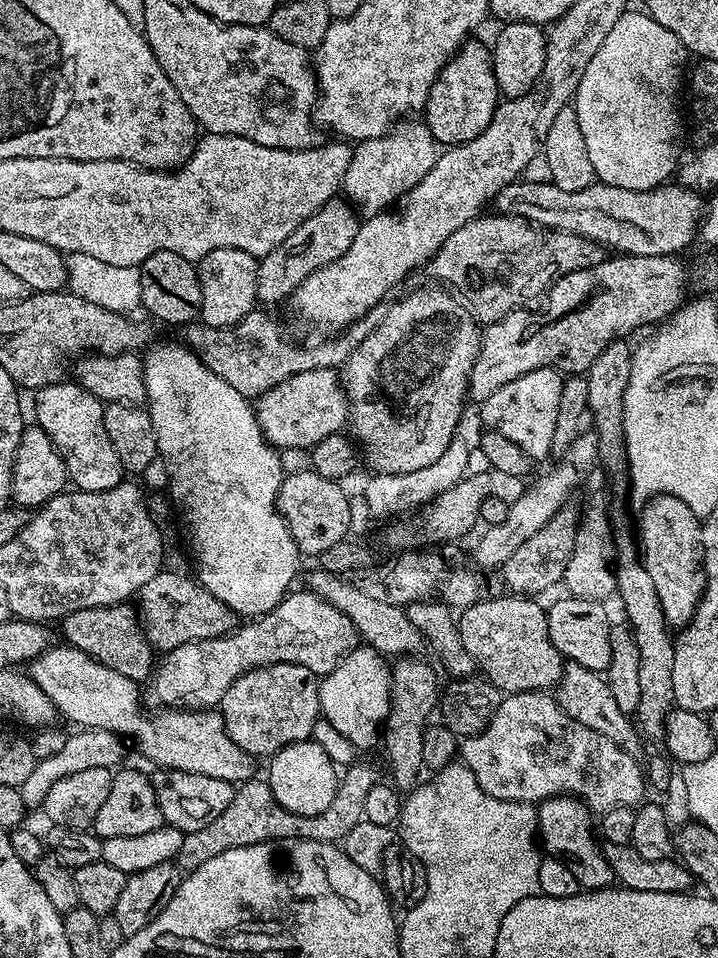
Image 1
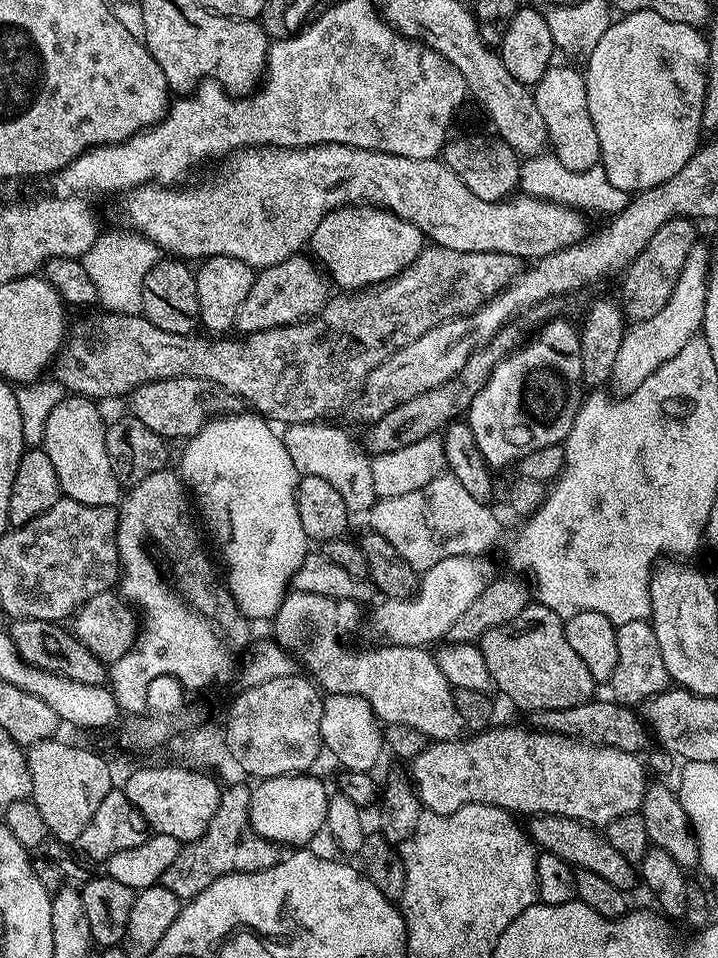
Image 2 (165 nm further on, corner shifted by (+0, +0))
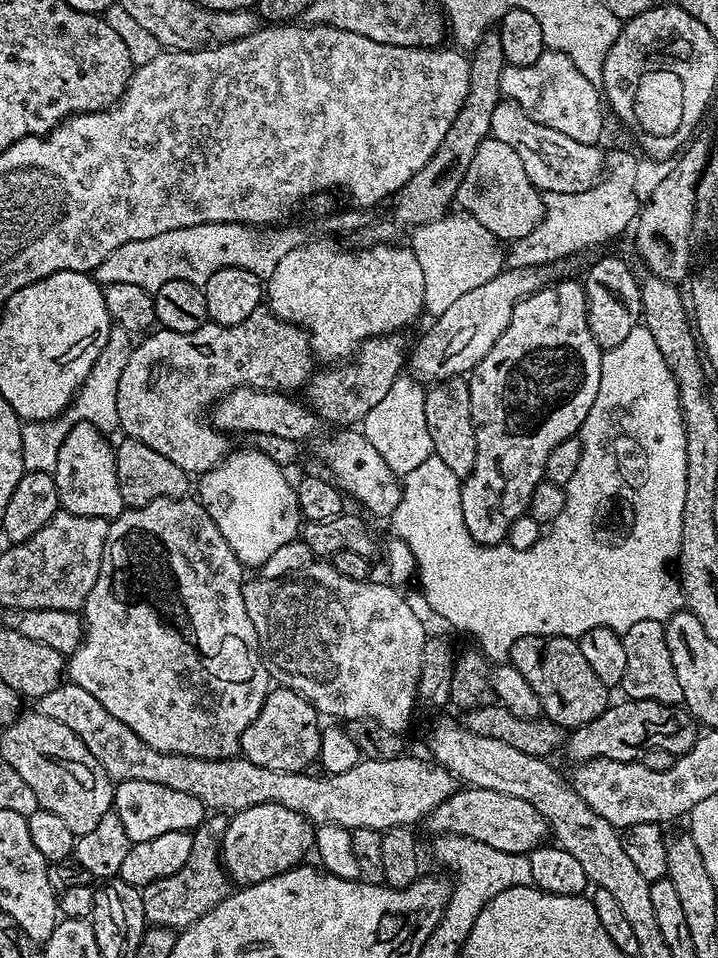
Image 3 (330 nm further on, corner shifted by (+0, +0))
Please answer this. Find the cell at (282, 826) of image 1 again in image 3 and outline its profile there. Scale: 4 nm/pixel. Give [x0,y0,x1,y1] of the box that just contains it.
[144,814,230,930]

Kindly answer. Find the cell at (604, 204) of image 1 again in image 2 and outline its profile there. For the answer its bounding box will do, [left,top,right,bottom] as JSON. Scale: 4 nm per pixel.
[124,144,586,270]

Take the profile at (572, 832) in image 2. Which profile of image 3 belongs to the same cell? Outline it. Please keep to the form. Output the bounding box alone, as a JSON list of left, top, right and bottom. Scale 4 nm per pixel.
[426,786,550,856]

